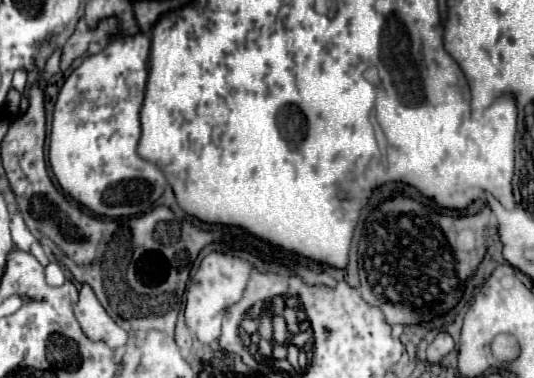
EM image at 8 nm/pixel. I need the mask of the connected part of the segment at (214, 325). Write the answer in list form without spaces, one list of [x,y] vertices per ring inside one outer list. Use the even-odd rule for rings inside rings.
[[[213,251],[201,261],[195,277],[191,279],[191,287],[187,291],[187,305],[185,305],[187,327],[197,333],[199,341],[213,343],[219,339],[223,311],[241,299],[249,273],[251,273],[251,263],[231,253]]]

